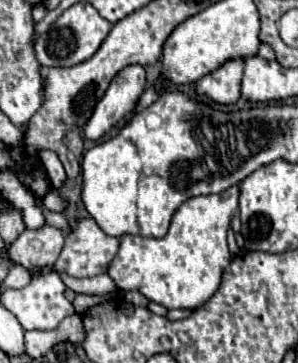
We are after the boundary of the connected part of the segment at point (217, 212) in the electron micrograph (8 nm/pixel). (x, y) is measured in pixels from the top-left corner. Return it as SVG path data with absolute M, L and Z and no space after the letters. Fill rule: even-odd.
M238 187L228 189L222 195L206 195L186 199L170 221L170 229L162 239L144 239L140 235L122 235L116 257L112 259L108 273L122 291L140 291L150 301L156 301L168 309L196 309L204 305L220 287L224 269L230 263L230 251L226 243L226 233L230 219L238 209Z

